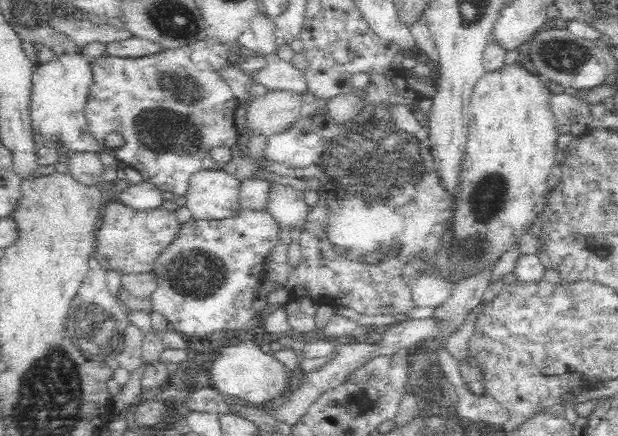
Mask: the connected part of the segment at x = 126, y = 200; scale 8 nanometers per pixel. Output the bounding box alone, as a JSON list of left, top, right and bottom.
[116,181,162,210]

